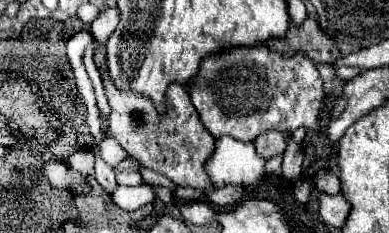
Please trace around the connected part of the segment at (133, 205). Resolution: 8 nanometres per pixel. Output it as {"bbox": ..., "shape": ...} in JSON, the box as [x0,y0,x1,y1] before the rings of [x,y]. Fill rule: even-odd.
{"bbox":[111,184,155,210],"shape":[[[141,184],[141,186],[117,186],[115,192],[111,194],[113,202],[123,208],[123,210],[137,210],[141,206],[145,206],[147,202],[155,200],[155,190],[149,184]]]}

